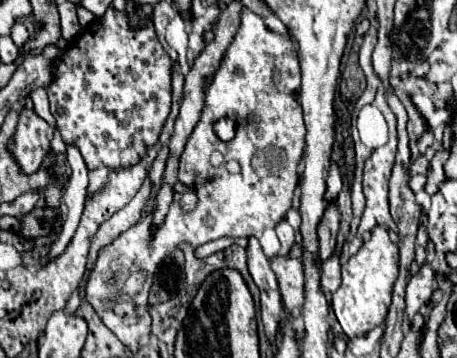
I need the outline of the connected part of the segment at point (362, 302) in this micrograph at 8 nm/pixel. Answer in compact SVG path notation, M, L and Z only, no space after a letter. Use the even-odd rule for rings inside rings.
M377 226L371 232L371 238L363 242L357 254L353 254L343 266L343 282L339 290L333 294L331 308L335 310L335 316L343 328L343 332L353 338L353 336L363 336L375 326L383 324L387 316L387 308L391 304L391 288L397 280L397 270L399 270L399 250L397 246L389 240L387 228Z

